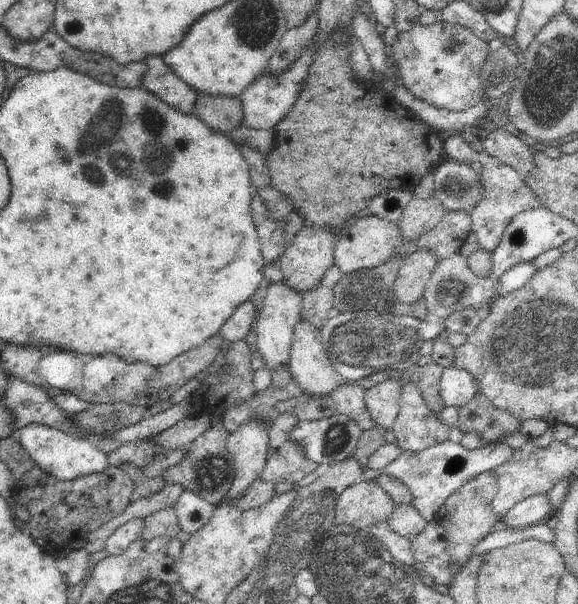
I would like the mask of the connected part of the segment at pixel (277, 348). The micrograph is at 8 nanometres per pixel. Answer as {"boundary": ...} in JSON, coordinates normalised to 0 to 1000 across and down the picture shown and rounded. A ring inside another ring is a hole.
{"boundary":[[[491,464],[486,469],[460,470],[460,475],[460,490],[453,498],[452,510],[445,515],[446,531],[443,531],[443,576],[439,583],[441,588],[457,594],[458,609],[474,616],[474,611],[484,604],[500,604],[509,545],[521,528],[524,492],[516,482],[502,478]]]}

